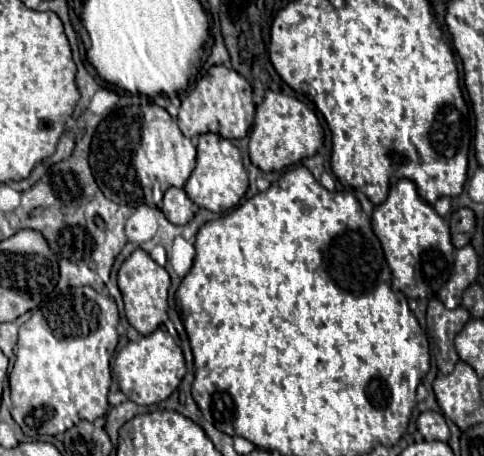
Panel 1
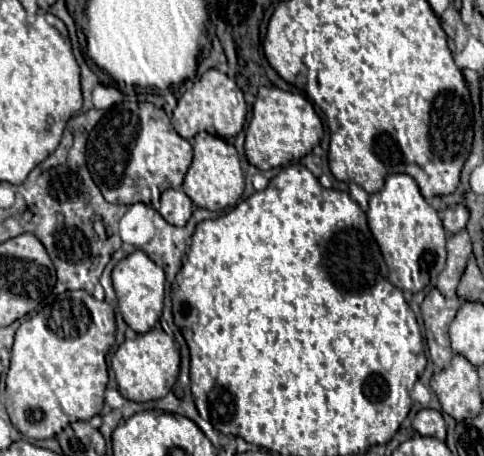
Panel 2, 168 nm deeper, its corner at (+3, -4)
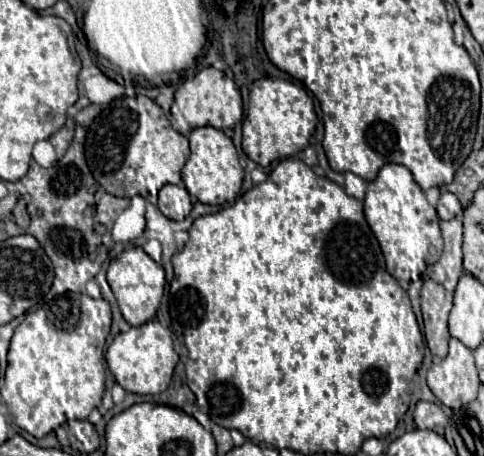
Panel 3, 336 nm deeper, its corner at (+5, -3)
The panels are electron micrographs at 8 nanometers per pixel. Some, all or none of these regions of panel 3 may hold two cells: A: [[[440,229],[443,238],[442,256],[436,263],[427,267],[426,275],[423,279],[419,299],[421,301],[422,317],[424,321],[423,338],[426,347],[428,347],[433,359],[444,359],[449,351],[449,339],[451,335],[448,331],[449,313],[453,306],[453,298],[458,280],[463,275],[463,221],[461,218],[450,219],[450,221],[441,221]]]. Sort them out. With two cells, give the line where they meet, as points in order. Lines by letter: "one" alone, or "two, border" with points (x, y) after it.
A: two, border (425, 277), (435, 280), (452, 292)

